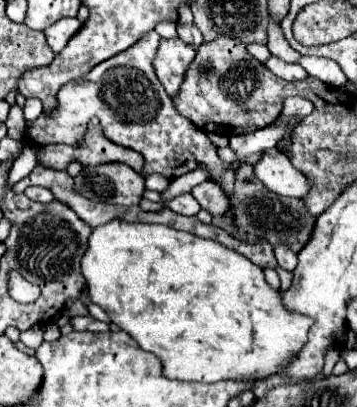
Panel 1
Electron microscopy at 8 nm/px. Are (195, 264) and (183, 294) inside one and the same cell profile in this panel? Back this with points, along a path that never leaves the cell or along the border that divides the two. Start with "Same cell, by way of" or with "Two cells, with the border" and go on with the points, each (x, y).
Same cell, by way of (199, 280)

